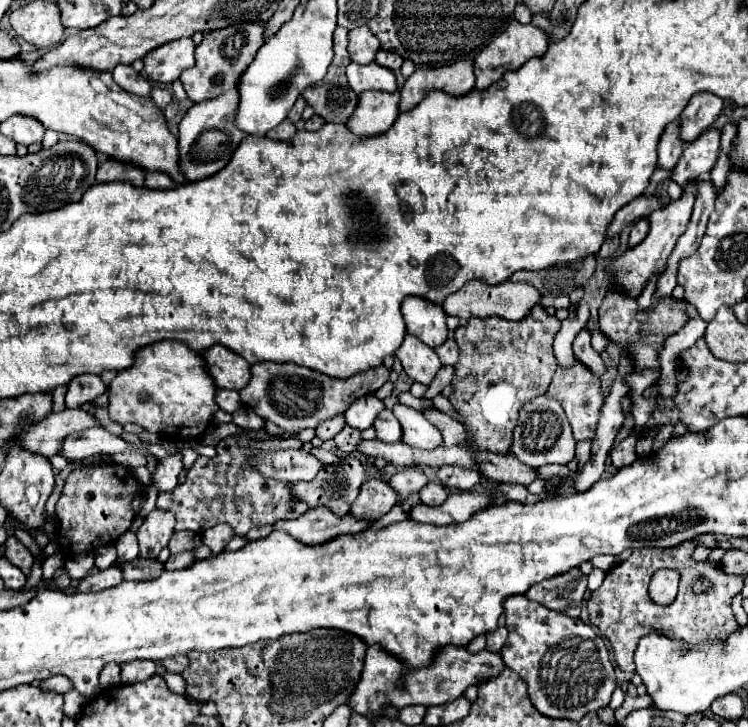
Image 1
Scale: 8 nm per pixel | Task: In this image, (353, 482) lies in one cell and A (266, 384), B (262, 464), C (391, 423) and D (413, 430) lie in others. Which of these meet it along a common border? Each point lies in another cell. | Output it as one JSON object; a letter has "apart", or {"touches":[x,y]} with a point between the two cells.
{"A":"apart","B":{"touches":[312,479]},"C":"apart","D":"apart"}

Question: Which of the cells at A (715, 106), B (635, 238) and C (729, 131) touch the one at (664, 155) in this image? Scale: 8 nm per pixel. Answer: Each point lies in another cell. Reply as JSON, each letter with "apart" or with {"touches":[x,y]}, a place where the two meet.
{"A":{"touches":[680,132]},"B":"apart","C":"apart"}

